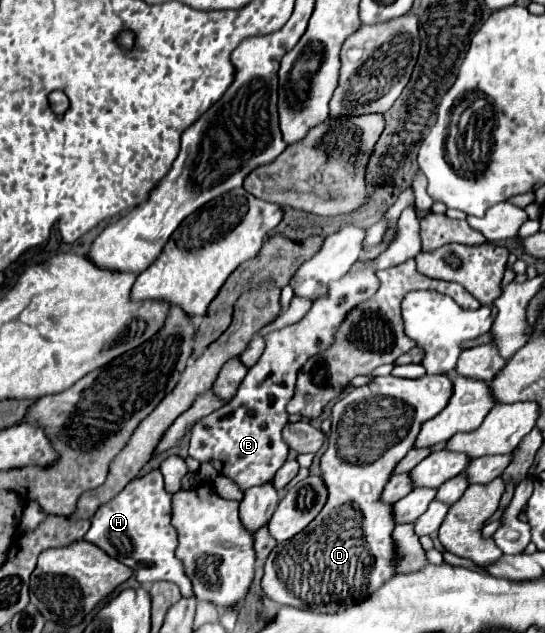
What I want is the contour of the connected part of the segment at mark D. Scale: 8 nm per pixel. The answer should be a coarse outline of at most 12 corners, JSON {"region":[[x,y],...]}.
{"region":[[382,376],[334,404],[324,510],[262,590],[328,612],[396,576],[380,496],[450,376]]}

